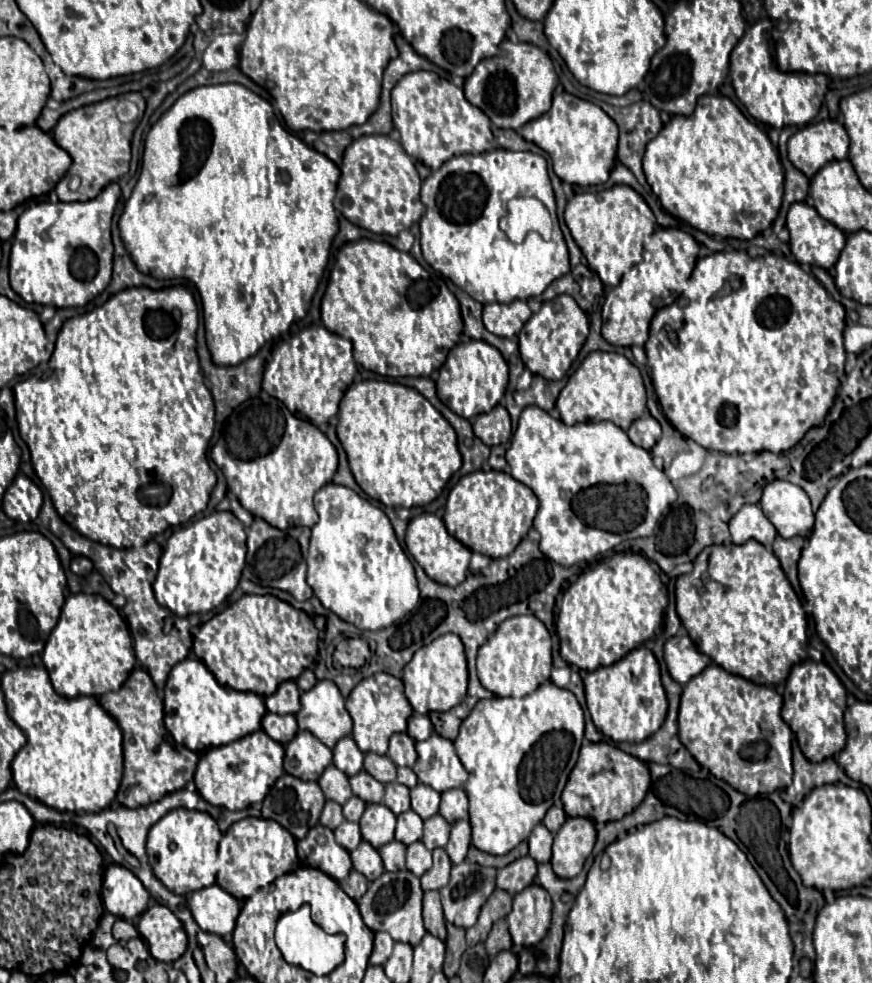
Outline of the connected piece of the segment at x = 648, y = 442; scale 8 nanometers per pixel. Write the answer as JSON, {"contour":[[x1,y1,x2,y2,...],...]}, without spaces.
{"contour":[[643,416,643,418,639,418,639,420,635,420,631,424,627,434,629,434,629,440,633,444,637,444,637,446,641,446,645,450,651,450,653,444,661,438,661,426,659,426,659,422,655,418]]}

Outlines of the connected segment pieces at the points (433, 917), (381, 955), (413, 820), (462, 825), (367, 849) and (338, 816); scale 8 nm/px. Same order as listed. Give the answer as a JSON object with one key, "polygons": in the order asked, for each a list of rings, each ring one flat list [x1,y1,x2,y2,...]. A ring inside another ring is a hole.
{"polygons":[[[435,890,425,892,425,898,423,898,423,920,425,920,427,932,445,942,445,938,447,938,445,918,443,918,443,910,441,910,439,892,435,892]],[[375,932,375,946,373,946,373,954,369,958,369,964,383,966,393,952,393,944,395,942,387,932]],[[407,810,397,816,397,828,395,828,395,840,407,844,413,844,415,840,421,840,423,836,423,820,415,816,415,812]],[[459,820,451,826,451,838,449,844,445,846,449,860,453,864,461,864,467,856,469,846,471,846,471,826,467,820]],[[361,842,359,848,351,852,351,860,353,860,353,868,363,876,367,876,369,882,377,880,385,872,379,852,369,842]],[[331,800,325,802,325,808,323,808,323,812,321,812,321,824,323,824,325,828,335,830,343,820,345,820,345,816,343,816,343,812,341,812,341,806,335,804,335,802,331,802]]]}

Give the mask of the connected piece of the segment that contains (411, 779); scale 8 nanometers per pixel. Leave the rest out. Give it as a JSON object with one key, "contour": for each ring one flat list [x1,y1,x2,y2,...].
{"contour":[[405,766,405,768,397,768,397,782,403,784,403,786,407,786,407,788,415,788,419,780,417,780,415,772]]}

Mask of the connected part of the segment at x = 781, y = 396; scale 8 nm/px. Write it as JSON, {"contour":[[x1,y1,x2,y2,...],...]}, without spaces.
{"contour":[[741,250,721,251,699,258,683,292,687,292,687,306,675,304,669,308,661,308,653,316,649,340,645,342,645,352,647,352,651,380,659,404,665,416,669,418,669,422,685,438,693,438,705,450,715,450,725,454,745,454,745,452,763,452,763,450,777,454,793,448,809,428,823,426,823,420,833,406,839,388,839,376,837,376,839,368,845,366,845,348,843,348,845,308,839,302,835,302,809,272,805,272,797,262,789,262,785,256,775,256,774,253,768,253,761,258,751,258,747,252]]}

